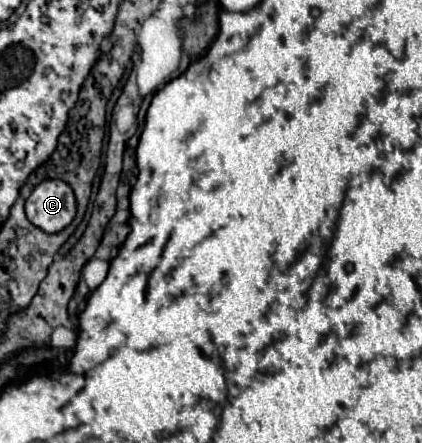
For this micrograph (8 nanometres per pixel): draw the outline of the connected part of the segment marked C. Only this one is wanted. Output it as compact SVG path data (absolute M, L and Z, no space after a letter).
M46 179L34 187L26 201L26 215L44 233L60 233L76 217L76 197L60 179Z

